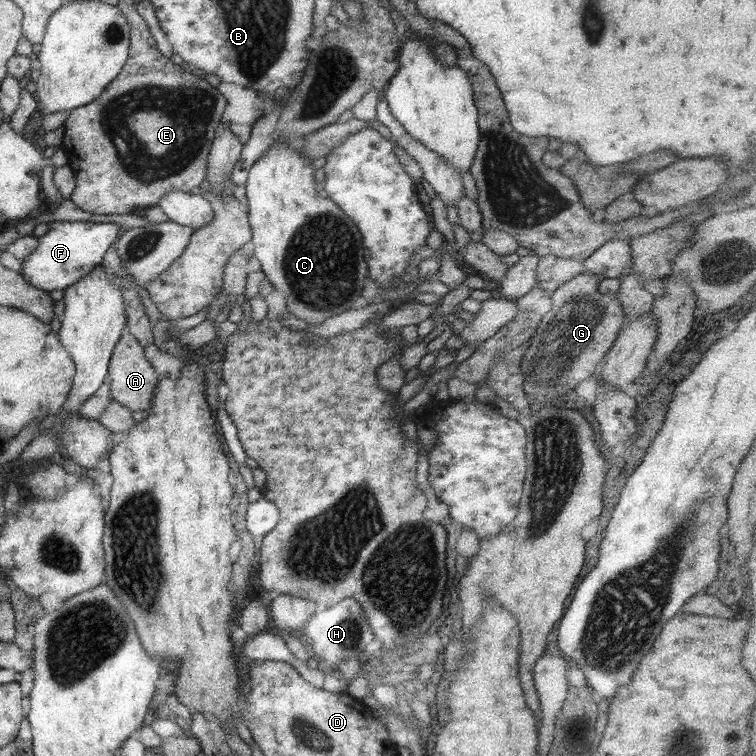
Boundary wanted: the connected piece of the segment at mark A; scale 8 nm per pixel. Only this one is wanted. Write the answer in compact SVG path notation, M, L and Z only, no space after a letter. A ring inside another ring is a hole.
M123 329L109 362L108 378L111 379L111 398L130 409L138 417L146 414L152 408L160 376L152 367L151 361L146 359L144 347L128 329Z

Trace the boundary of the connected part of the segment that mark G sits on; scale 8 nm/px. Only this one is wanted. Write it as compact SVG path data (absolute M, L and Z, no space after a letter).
M584 272L560 285L554 294L551 294L553 306L540 319L537 329L530 337L530 346L520 362L524 391L534 407L555 404L557 395L566 394L568 390L576 388L582 380L597 374L607 352L614 344L624 325L624 311L620 301L616 299L616 294L602 295L598 291L598 285L602 280L602 275Z

